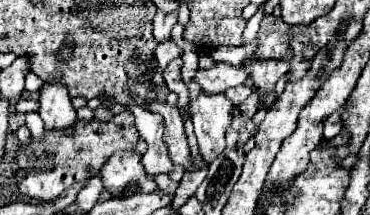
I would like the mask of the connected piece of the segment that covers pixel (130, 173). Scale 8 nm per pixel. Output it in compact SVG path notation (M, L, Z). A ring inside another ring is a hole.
M116 153L116 157L108 159L108 165L104 165L100 175L104 187L110 189L112 197L122 195L130 183L136 183L140 187L140 193L152 193L158 189L156 183L146 177L140 157L140 153Z

